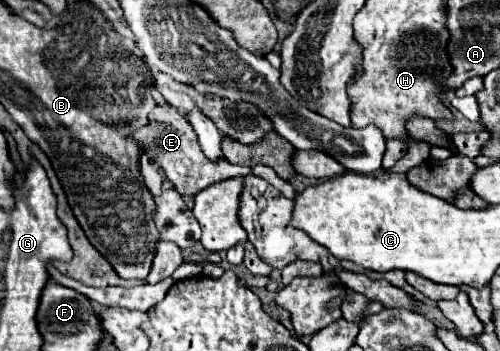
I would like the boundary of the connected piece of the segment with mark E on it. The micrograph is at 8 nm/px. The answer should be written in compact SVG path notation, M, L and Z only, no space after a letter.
M170 106L156 108L150 114L150 124L140 128L138 132L134 132L134 138L140 142L144 152L148 152L152 156L152 160L162 166L168 180L174 184L174 188L182 196L194 196L200 190L204 190L206 186L220 182L220 180L252 174L252 168L248 168L248 166L236 166L236 164L230 164L228 160L220 160L218 164L214 164L212 160L208 160L196 140L192 126L186 122L186 118L176 108L170 108Z

